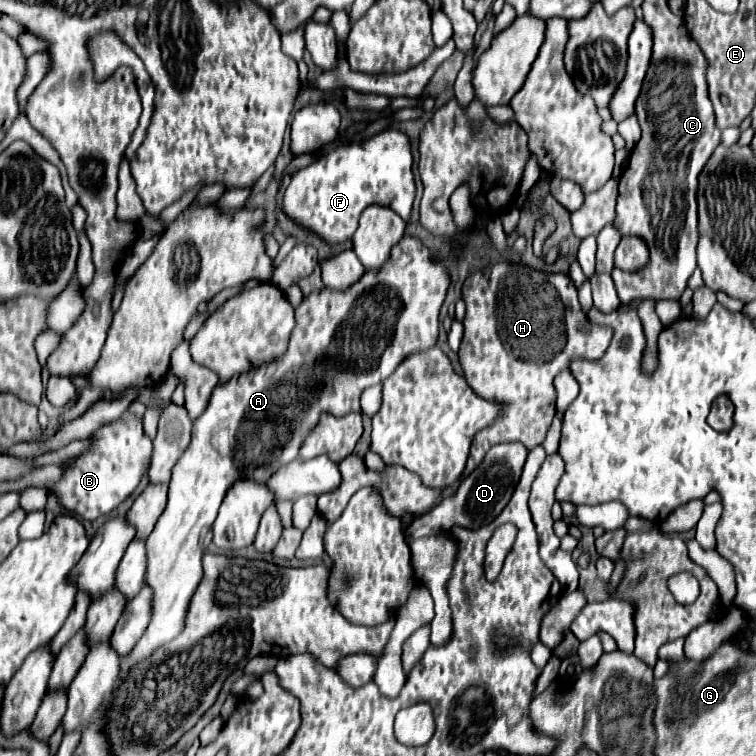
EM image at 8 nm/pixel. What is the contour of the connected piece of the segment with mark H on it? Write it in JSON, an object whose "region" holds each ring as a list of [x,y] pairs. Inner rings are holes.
{"region":[[[495,264],[487,266],[481,272],[469,274],[463,284],[463,300],[467,304],[467,316],[463,320],[465,334],[459,346],[459,362],[463,366],[463,374],[467,384],[483,398],[497,398],[507,404],[503,416],[495,422],[495,426],[485,428],[475,434],[467,466],[463,470],[463,478],[469,476],[489,452],[491,446],[501,442],[523,442],[525,448],[533,448],[545,440],[545,434],[551,426],[555,416],[555,376],[561,370],[567,370],[575,358],[597,360],[607,350],[611,340],[611,330],[591,324],[589,318],[583,314],[577,288],[567,274],[543,274],[519,264]]]}

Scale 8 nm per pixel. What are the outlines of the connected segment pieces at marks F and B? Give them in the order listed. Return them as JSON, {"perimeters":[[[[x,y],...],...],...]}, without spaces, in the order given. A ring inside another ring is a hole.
{"perimeters":[[[[393,128],[367,140],[339,146],[335,152],[293,174],[283,196],[283,214],[327,244],[341,244],[349,240],[357,230],[361,212],[369,204],[389,206],[403,220],[409,220],[415,198],[411,166],[413,158],[409,138]]],[[[125,412],[119,420],[97,430],[95,444],[73,462],[69,462],[65,476],[55,486],[51,486],[51,490],[59,496],[61,504],[69,512],[93,522],[117,508],[139,486],[143,474],[151,464],[151,454],[153,440],[145,436],[141,420]]]]}

